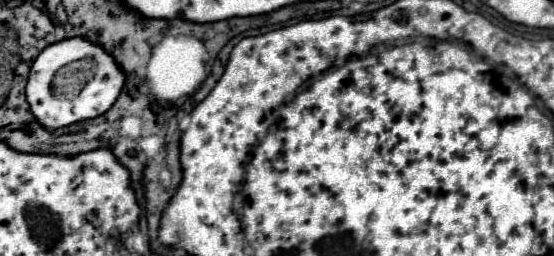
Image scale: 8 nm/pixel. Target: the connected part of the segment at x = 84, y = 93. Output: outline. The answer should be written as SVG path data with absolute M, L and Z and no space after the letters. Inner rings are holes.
M70 37L66 41L58 41L54 45L48 45L32 63L30 77L26 85L26 99L30 103L30 109L34 117L46 127L46 129L60 129L70 123L92 119L102 113L106 113L114 101L118 99L122 87L124 87L126 75L118 65L114 65L114 57L106 53L106 49L98 49L98 45L90 45L84 37ZM92 61L92 77L90 73L76 73L76 83L68 83L68 75L62 73L62 69L70 63L88 63Z

